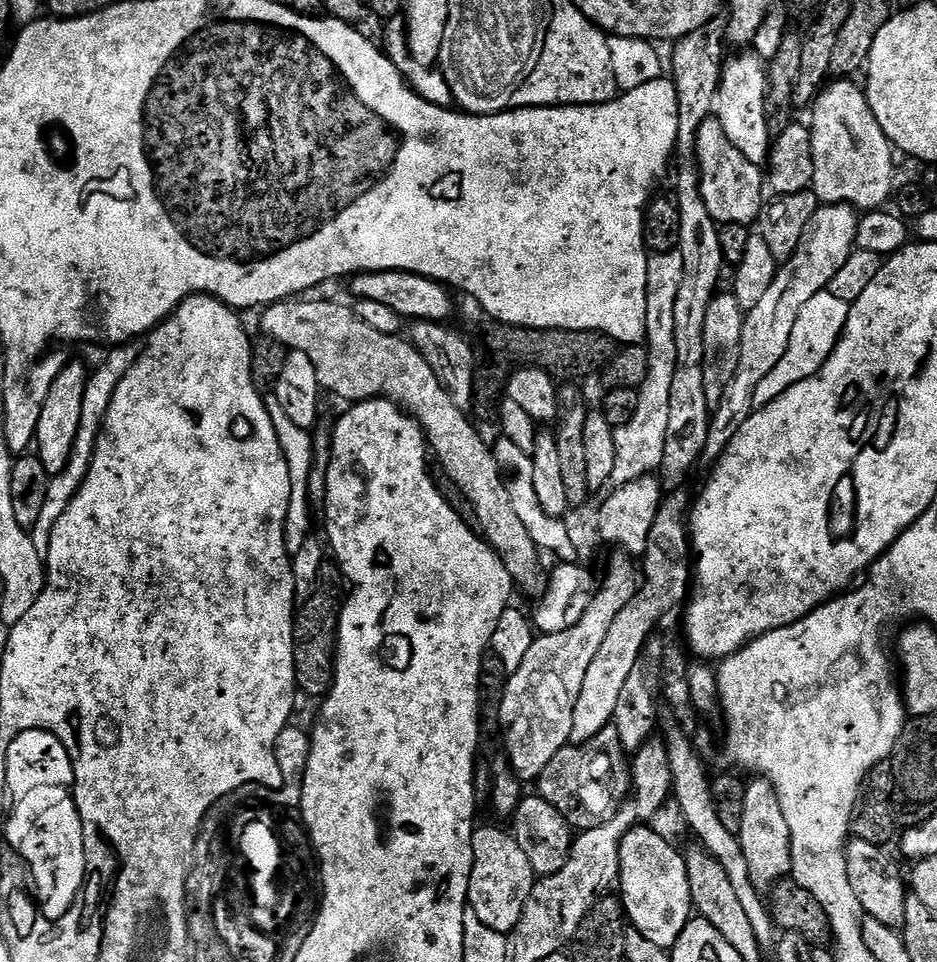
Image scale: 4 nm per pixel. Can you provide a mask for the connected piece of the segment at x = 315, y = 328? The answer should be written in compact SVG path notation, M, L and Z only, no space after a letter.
M289 298L267 305L260 320L260 328L264 331L261 333L293 352L306 354L325 393L333 392L347 402L383 397L399 404L414 417L425 434L435 463L437 460L439 467L458 482L458 490L470 498L478 513L479 531L500 556L513 581L524 588L539 585L542 552L534 538L530 538L530 530L526 530L522 518L518 518L514 502L510 502L508 485L495 451L476 433L477 425L464 417L467 416L465 409L454 406L454 398L450 398L420 351L405 337L403 340L403 335L387 336L366 326L349 305L347 308L332 300L304 299L308 298Z

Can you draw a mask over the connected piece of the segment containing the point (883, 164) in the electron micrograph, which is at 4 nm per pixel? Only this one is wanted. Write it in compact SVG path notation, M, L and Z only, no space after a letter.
M836 78L816 96L810 105L812 112L812 182L811 191L816 193L821 205L851 204L857 210L880 210L889 203L893 195L892 188L892 143L886 138L882 126L878 126L878 118L868 105L865 89L860 88L848 78Z

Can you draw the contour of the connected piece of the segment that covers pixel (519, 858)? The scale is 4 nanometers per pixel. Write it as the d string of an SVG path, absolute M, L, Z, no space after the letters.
M477 827L472 833L472 873L468 883L468 907L478 914L481 922L486 922L490 930L509 934L518 926L522 918L523 907L526 906L527 899L530 898L534 877L530 861L526 859L526 854L522 854L522 846L512 837L511 831L500 828L480 828Z

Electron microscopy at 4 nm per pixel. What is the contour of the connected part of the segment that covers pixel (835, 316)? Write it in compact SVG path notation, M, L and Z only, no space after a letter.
M827 290L814 294L814 298L810 298L810 302L802 306L798 314L798 322L794 322L794 330L790 334L786 354L782 354L778 366L774 366L774 370L770 370L770 374L766 374L766 378L762 378L762 382L758 382L754 390L753 409L765 408L770 401L781 396L790 386L805 380L807 376L813 376L823 366L828 355L834 350L834 346L840 341L840 333L843 332L848 321L849 307L849 301L834 298L834 294L830 294Z

